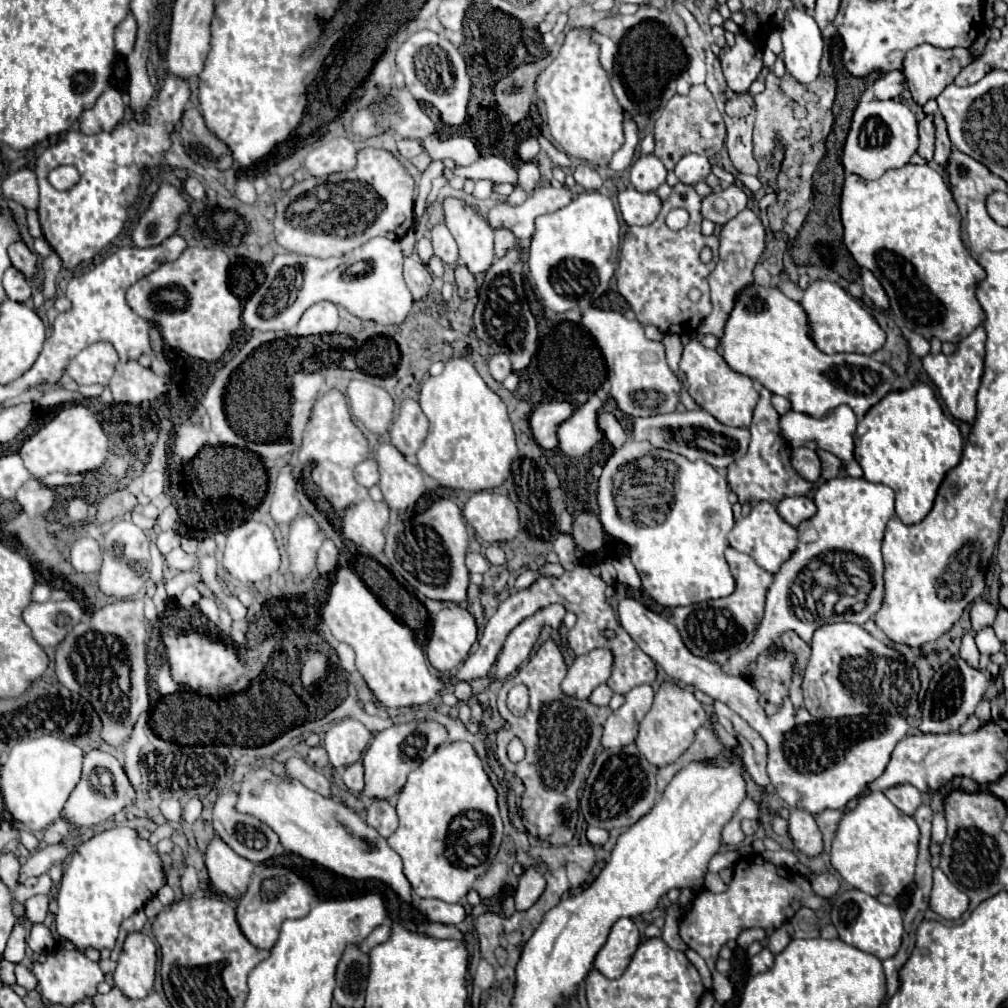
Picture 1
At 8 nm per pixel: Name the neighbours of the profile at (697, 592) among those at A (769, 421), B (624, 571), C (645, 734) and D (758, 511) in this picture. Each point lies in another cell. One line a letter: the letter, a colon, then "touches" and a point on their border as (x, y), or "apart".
A: touches (726, 481)
B: touches (635, 568)
C: apart
D: touches (729, 532)

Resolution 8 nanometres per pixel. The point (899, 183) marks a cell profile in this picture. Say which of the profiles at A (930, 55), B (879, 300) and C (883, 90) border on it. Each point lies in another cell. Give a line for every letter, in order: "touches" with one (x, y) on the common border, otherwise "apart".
A: apart
B: touches (880, 285)
C: apart

